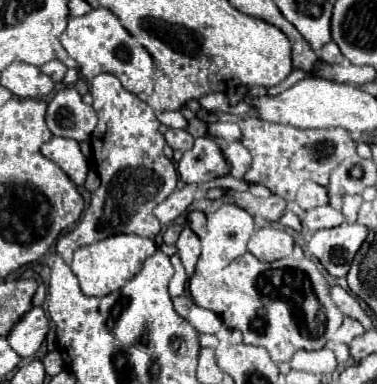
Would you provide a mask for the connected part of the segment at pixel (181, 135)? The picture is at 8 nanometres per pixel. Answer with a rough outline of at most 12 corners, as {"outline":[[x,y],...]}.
{"outline":[[168,130],[164,134],[170,148],[190,150],[194,144],[186,130]]}

